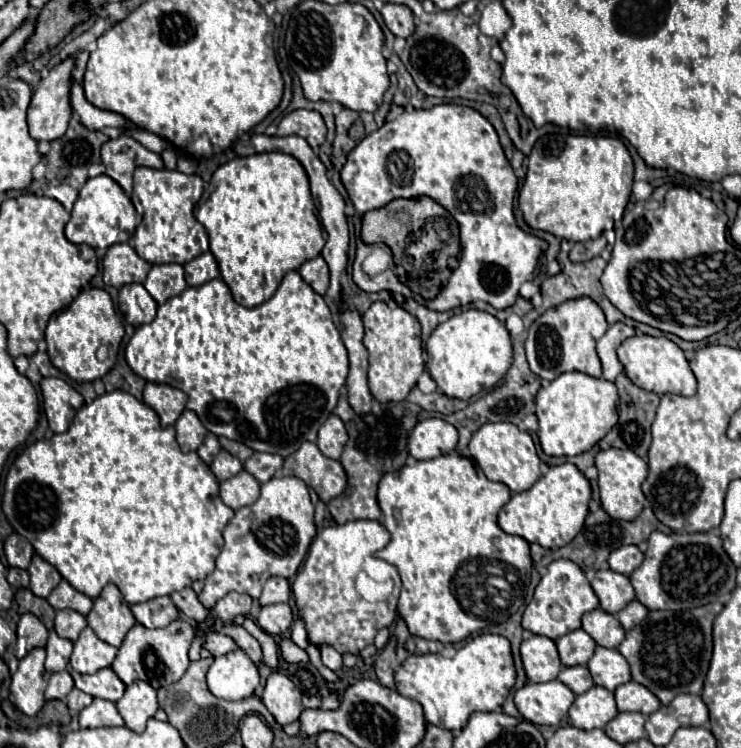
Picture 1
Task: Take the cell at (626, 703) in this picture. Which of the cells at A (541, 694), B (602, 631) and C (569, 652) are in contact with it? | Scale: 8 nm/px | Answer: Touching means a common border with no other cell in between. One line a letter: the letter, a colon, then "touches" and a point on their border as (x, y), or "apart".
A: apart
B: apart
C: apart

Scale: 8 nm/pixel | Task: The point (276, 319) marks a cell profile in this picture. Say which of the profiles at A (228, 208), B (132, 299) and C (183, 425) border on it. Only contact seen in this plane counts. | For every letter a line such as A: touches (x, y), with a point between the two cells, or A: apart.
A: touches (259, 304)
B: touches (151, 320)
C: touches (198, 418)

